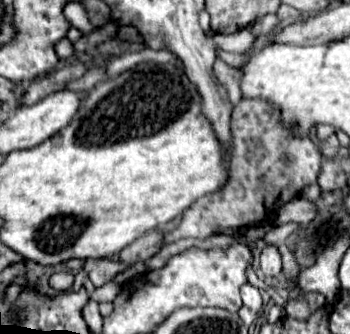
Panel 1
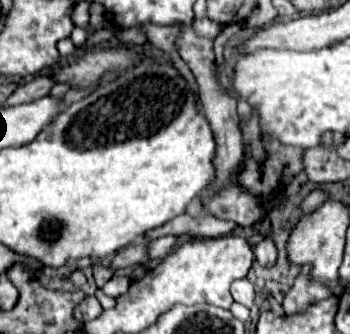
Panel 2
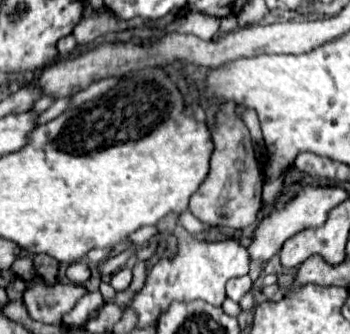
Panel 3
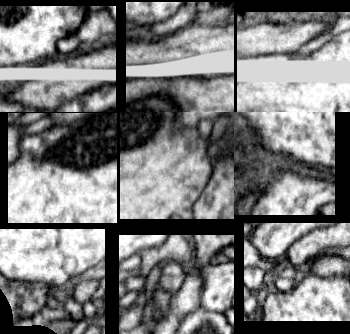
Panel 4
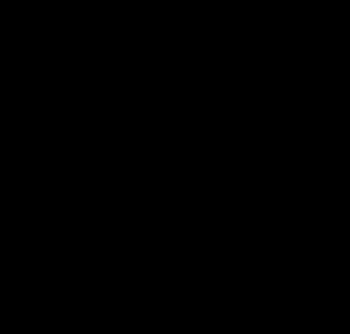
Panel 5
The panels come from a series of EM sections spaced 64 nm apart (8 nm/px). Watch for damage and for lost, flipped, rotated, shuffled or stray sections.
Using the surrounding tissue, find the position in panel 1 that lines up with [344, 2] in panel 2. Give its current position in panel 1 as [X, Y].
[343, 0]

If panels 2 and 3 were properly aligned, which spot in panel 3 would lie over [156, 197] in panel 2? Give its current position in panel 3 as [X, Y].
[158, 195]

